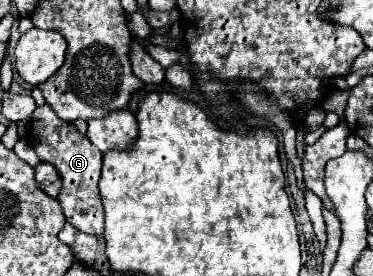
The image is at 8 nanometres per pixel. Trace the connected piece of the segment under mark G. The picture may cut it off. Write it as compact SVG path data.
M44 104L38 106L30 118L30 132L28 142L36 150L40 162L48 162L56 168L62 188L58 194L58 202L62 206L62 212L66 220L80 232L102 236L104 234L104 210L98 194L98 180L102 172L102 158L104 154L90 144L90 140L76 130L74 124L68 124L60 120L54 110Z

